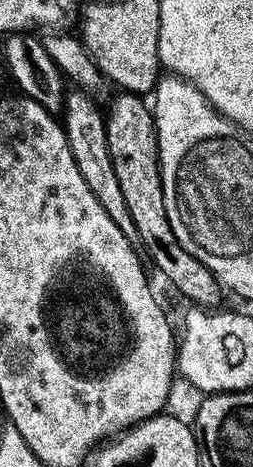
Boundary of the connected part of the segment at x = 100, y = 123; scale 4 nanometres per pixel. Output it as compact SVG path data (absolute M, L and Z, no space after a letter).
M86 92L70 94L67 93L64 98L64 129L66 139L70 145L72 156L80 168L80 176L84 176L84 184L92 188L96 200L112 216L116 223L127 236L133 235L134 221L130 215L130 209L126 203L124 192L120 192L120 180L116 180L116 168L112 164L112 156L108 148L108 136L106 135L106 118L98 111L98 106L93 102L91 95Z

